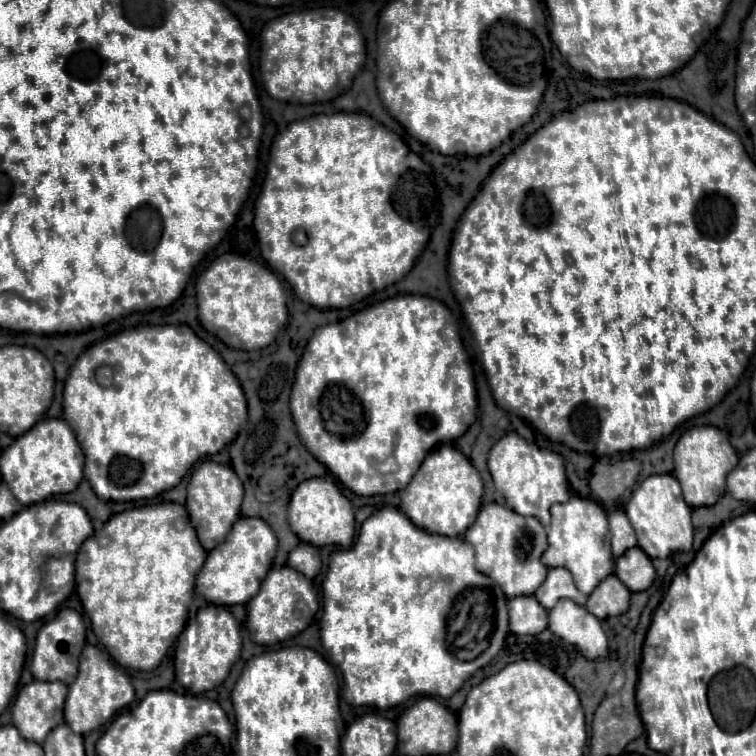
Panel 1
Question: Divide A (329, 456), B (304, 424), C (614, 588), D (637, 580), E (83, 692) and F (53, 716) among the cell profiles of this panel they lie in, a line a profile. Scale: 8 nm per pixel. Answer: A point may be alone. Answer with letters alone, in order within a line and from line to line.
A B
C
D
E
F

